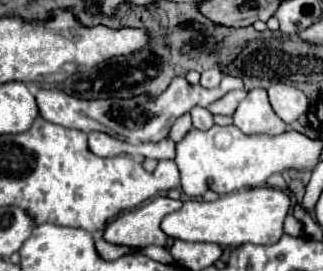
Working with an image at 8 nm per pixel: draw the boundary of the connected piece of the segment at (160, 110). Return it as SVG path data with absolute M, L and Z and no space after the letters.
M224 75L218 87L204 89L200 85L190 85L184 77L176 77L176 79L172 79L170 87L160 97L156 97L156 101L150 101L146 95L140 95L134 99L116 99L116 101L112 101L112 99L84 101L84 99L70 97L64 91L40 89L36 93L36 103L38 103L40 117L50 123L80 129L84 133L102 131L102 133L114 135L118 139L124 139L132 145L140 145L140 143L148 143L148 141L154 141L154 143L162 141L164 137L168 137L168 131L170 131L172 123L176 121L176 117L188 113L196 105L208 107L212 101L220 99L224 93L228 93L232 89L244 89L244 81L240 81L240 77Z

